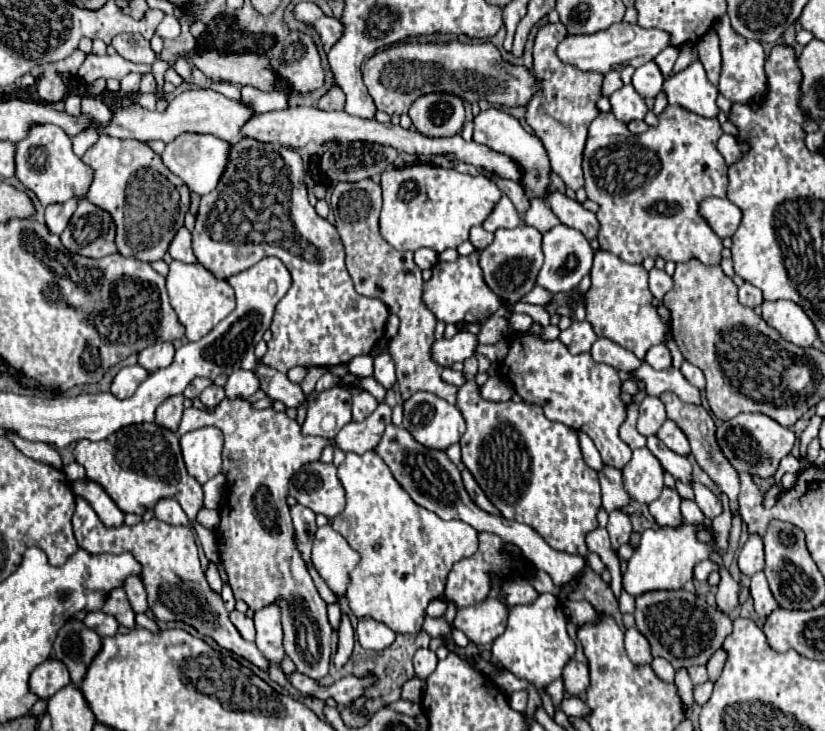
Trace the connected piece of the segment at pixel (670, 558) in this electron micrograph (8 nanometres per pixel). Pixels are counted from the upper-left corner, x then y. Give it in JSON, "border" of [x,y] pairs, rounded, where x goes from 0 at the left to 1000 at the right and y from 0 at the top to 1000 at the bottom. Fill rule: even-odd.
{"border":[[[828,714],[823,720],[804,720],[796,725],[787,722],[779,728],[775,750],[762,766],[760,782],[755,788],[755,804],[765,815],[775,815],[789,807],[823,807],[840,791],[840,777],[864,755],[869,755],[869,728],[862,720],[840,720],[835,714]],[[850,725],[862,728],[859,741],[850,741],[845,736]]]}

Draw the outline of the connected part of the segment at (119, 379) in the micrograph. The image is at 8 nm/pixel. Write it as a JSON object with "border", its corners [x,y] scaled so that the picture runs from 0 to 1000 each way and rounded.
{"border":[[[164,498],[164,501],[154,501],[154,503],[147,503],[142,509],[142,514],[137,517],[137,525],[135,525],[135,536],[142,542],[142,544],[156,544],[166,528],[181,514],[181,509]]]}

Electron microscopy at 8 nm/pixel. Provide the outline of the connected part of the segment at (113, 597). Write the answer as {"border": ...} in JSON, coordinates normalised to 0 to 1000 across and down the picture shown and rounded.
{"border":[[[149,804],[132,810],[132,818],[127,818],[122,837],[142,845],[142,851],[154,856],[154,859],[164,859],[164,837],[161,837]]]}

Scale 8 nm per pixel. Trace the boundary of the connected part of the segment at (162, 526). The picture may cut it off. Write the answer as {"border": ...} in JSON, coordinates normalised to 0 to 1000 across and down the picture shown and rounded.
{"border":[[[93,681],[93,695],[88,703],[88,725],[91,739],[96,750],[105,752],[108,758],[149,758],[159,755],[166,769],[171,772],[173,782],[173,802],[178,807],[178,824],[181,834],[193,851],[207,851],[219,848],[229,856],[234,856],[241,867],[258,873],[268,886],[285,892],[287,897],[295,897],[304,908],[309,908],[316,917],[326,917],[326,903],[312,889],[307,878],[297,878],[282,851],[278,848],[278,837],[270,829],[268,813],[258,810],[246,777],[241,772],[239,761],[239,744],[236,744],[236,728],[229,720],[207,720],[190,709],[181,714],[168,714],[164,720],[144,720],[144,722],[130,722],[115,698],[101,684]]]}

